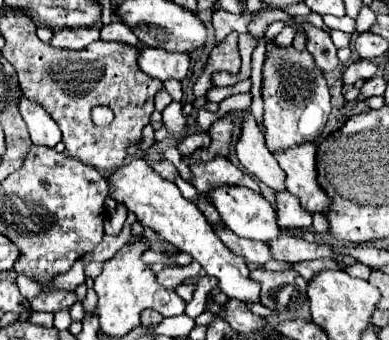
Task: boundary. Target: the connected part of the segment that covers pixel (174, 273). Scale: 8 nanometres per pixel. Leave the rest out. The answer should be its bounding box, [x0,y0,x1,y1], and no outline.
[156,262,200,288]

